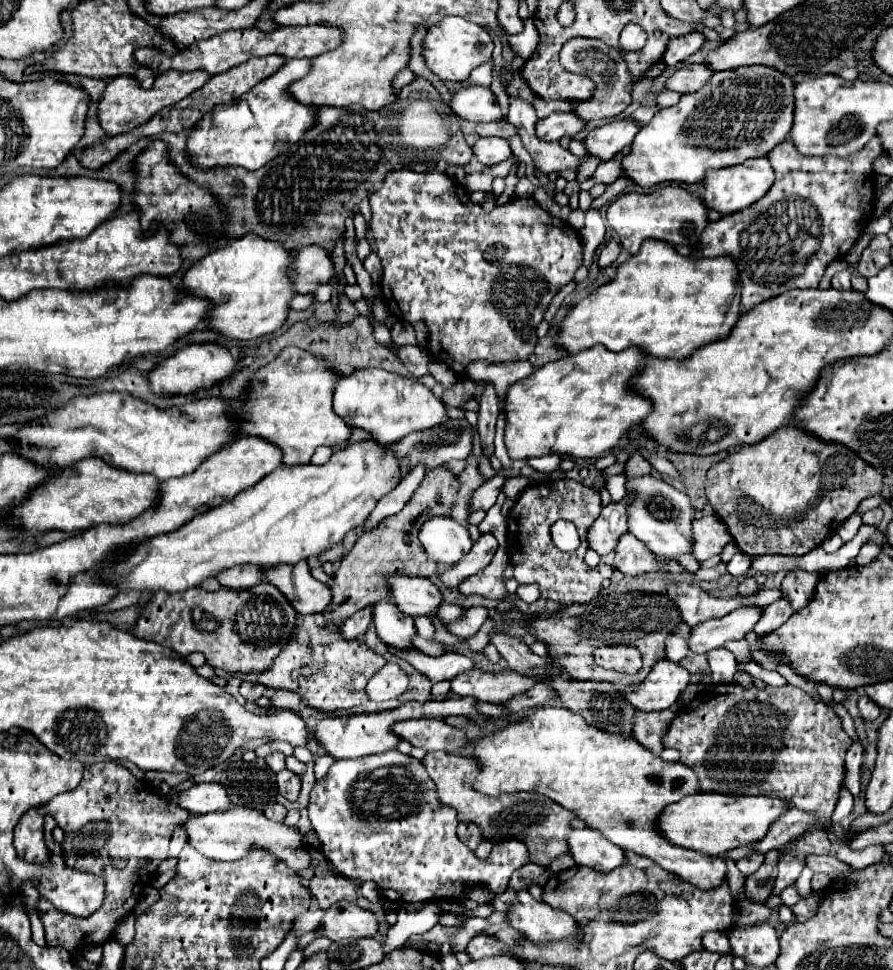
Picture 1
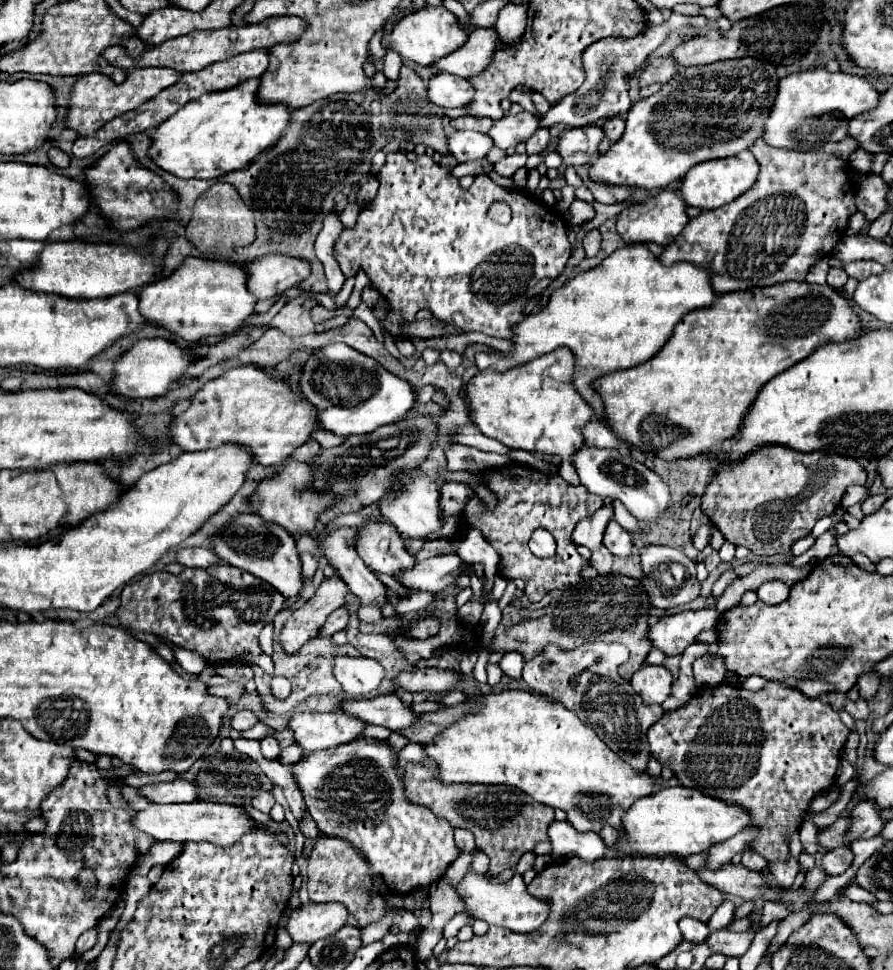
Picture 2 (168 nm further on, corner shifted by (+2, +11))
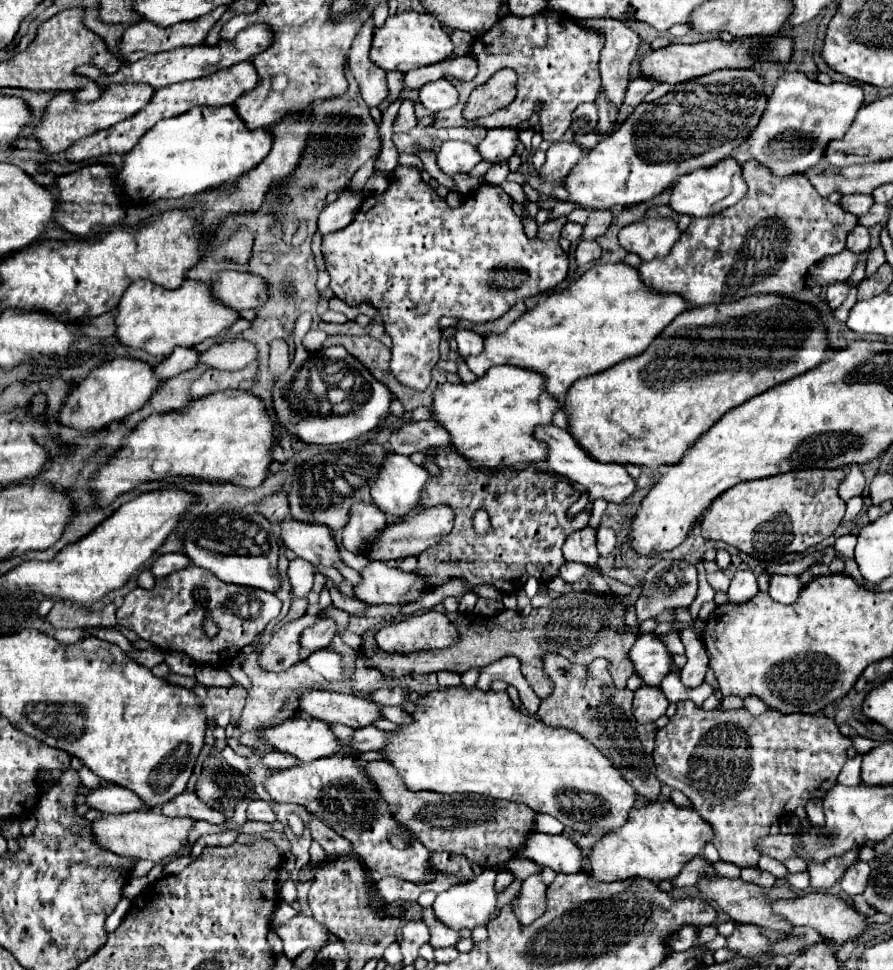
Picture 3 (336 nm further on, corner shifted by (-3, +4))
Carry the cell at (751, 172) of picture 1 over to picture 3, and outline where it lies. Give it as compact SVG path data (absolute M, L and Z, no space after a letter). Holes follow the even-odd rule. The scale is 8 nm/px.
M726 156L724 160L716 162L714 166L708 168L698 168L696 172L690 172L688 176L680 176L672 188L670 194L670 208L678 214L688 214L688 216L714 216L718 212L722 212L724 208L736 204L744 194L746 194L748 186L744 186L742 180L742 168L738 166L738 162L730 156Z

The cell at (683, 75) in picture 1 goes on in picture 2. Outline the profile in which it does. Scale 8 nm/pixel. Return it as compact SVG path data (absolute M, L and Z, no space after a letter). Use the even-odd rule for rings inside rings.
M673 57L655 59L643 69L643 73L639 77L639 83L641 83L641 87L651 85L651 83L661 83L663 85L663 83L671 81L671 77L675 77L675 73L677 73L677 61Z

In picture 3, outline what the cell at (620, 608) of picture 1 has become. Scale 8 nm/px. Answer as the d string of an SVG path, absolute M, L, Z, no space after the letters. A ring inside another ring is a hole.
M568 592L552 600L544 608L534 608L528 616L520 616L512 610L502 610L500 614L488 618L480 614L448 614L460 628L462 640L446 650L436 652L412 652L412 654L388 654L374 638L374 628L362 634L360 654L364 666L380 670L384 676L398 678L402 674L430 674L430 672L466 672L470 668L484 668L502 656L516 656L522 664L522 674L540 698L548 698L552 692L552 682L544 672L544 656L554 652L564 656L574 664L590 664L594 658L606 658L612 682L616 688L624 688L626 680L632 676L632 664L628 664L628 648L636 642L634 634L618 634L616 628L624 624L624 606L614 600L614 596L602 596L596 592Z

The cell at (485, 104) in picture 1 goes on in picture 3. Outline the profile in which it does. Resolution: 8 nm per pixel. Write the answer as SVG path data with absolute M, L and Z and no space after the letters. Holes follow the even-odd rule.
M444 78L436 80L436 82L430 82L430 84L424 84L418 90L418 94L420 94L420 104L424 108L428 108L432 114L438 112L438 110L452 108L458 100L456 88L450 82L446 82Z

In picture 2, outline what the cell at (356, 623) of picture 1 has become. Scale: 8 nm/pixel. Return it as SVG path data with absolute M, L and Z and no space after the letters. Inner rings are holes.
M347 607L337 609L335 613L331 613L331 617L327 619L327 623L323 625L321 635L325 635L325 637L333 637L335 633L343 631L343 629L347 627L347 623L349 623L349 611L347 611Z

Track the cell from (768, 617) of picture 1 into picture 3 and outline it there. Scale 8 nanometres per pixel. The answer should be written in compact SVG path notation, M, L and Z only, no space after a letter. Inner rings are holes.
M776 574L770 580L768 594L780 602L780 604L794 604L798 600L798 594L802 590L802 580L792 574Z

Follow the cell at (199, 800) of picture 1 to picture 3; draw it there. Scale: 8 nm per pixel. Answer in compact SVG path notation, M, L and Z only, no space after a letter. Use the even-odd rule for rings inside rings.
M104 782L96 790L86 794L86 804L94 810L100 810L102 814L122 814L122 812L144 810L144 802L136 798L136 794L116 784L104 784Z

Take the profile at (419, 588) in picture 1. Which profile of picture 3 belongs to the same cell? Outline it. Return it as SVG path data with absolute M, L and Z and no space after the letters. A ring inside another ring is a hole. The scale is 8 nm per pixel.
M356 502L350 506L348 514L348 522L342 530L342 544L354 554L362 554L362 542L386 528L386 516L374 502Z

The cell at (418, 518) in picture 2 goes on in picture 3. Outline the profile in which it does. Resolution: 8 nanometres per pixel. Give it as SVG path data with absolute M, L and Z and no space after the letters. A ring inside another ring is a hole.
M390 452L370 488L370 496L384 514L390 518L402 518L416 510L416 502L424 492L428 474L428 470L412 464L408 456Z

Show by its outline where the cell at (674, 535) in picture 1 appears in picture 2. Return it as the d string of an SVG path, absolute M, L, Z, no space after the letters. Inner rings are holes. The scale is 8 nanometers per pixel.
M583 445L583 449L577 451L573 463L579 473L581 485L585 485L589 493L609 499L619 499L625 505L625 509L643 525L659 523L665 517L671 505L669 485L655 471L647 469L643 463L635 461L633 457L617 455L617 449L597 449Z

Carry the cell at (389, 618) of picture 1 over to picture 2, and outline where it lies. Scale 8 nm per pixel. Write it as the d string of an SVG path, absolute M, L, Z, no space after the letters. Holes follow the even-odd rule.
M345 527L345 529L337 529L335 533L327 535L323 539L323 545L321 545L321 553L327 557L327 561L335 567L335 571L341 575L341 579L349 585L351 593L357 597L357 601L361 605L371 605L371 607L385 607L389 603L389 589L385 583L381 583L375 573L363 563L363 559L359 557L357 553L357 535L359 535L359 529L357 527Z

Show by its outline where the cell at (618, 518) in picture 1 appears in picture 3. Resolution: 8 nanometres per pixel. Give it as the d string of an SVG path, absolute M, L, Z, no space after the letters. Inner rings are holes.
M586 526L580 532L574 532L564 542L564 558L570 562L580 562L586 566L594 566L600 558L596 550L596 530Z

